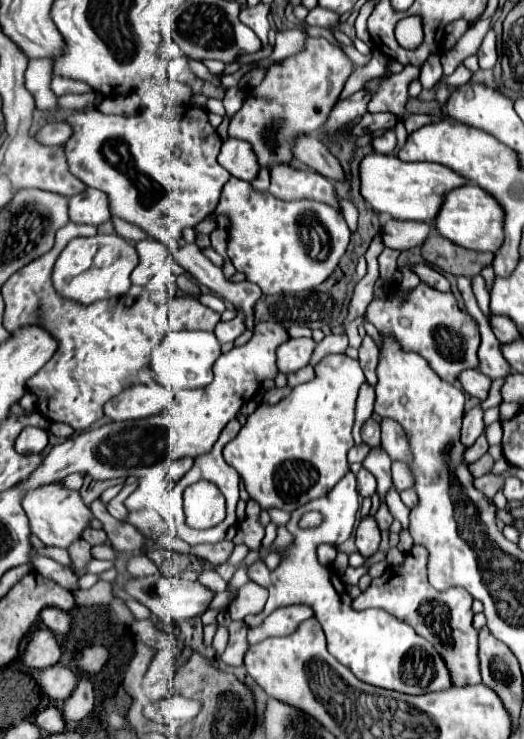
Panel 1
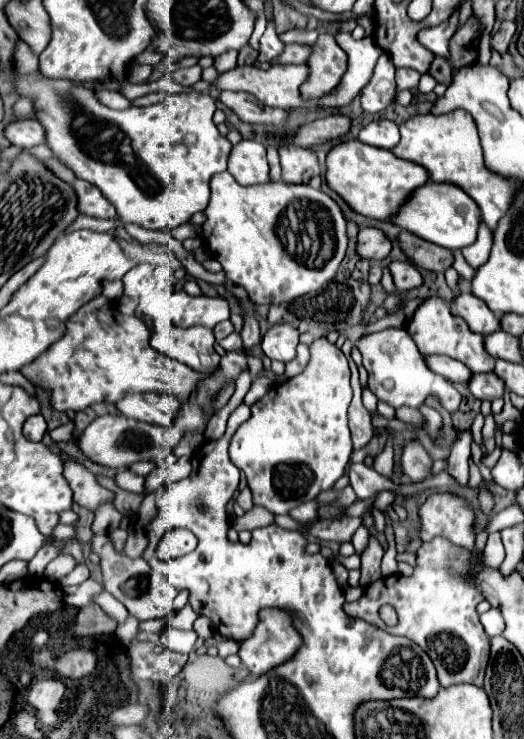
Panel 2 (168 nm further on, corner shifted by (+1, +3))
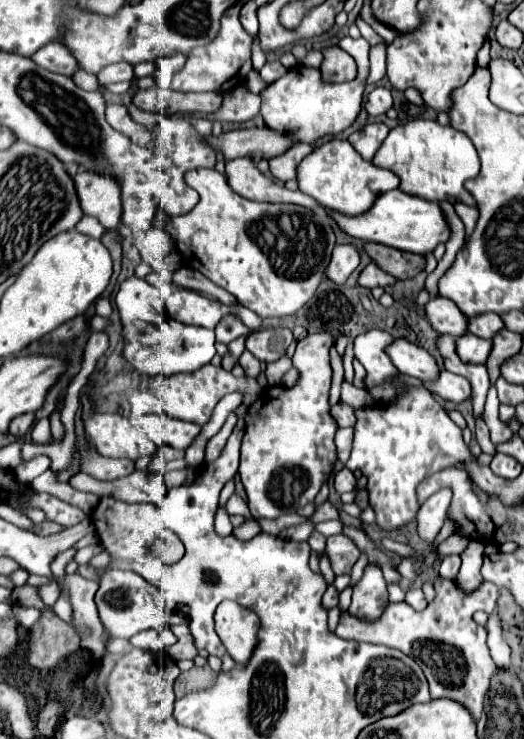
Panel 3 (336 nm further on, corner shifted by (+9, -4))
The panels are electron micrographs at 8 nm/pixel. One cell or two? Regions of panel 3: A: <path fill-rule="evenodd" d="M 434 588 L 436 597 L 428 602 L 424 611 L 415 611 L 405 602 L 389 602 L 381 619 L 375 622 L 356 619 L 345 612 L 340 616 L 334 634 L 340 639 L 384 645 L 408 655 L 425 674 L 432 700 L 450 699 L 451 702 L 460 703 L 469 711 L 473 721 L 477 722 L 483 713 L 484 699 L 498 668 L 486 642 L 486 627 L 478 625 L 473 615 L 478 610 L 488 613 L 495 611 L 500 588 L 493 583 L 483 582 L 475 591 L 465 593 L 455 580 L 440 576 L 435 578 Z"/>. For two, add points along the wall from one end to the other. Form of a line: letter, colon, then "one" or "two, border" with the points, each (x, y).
A: one

